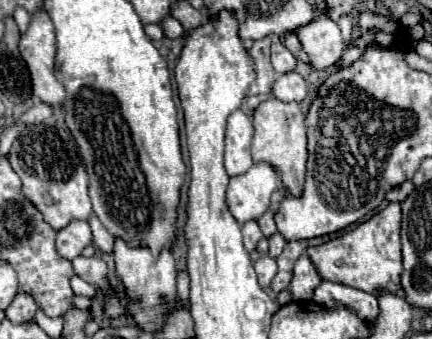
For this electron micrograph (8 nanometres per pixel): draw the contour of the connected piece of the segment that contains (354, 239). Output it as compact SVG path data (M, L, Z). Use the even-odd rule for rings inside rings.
M388 204L370 220L358 224L356 228L320 246L310 246L306 252L322 280L340 282L344 286L352 286L370 294L388 292L388 294L404 296L404 290L400 286L400 276L402 276L401 221L400 204Z

